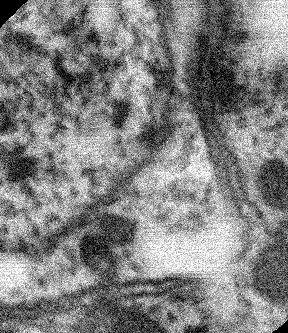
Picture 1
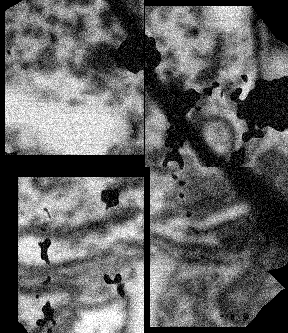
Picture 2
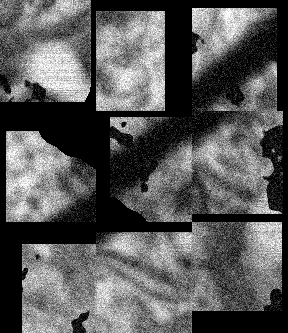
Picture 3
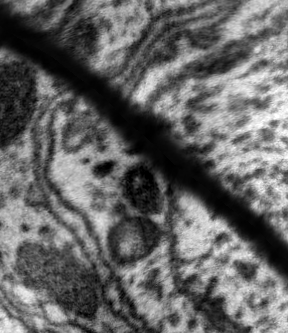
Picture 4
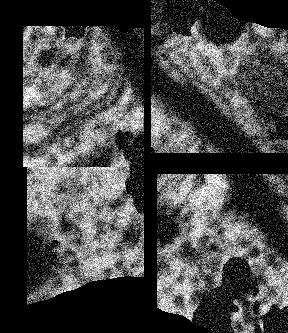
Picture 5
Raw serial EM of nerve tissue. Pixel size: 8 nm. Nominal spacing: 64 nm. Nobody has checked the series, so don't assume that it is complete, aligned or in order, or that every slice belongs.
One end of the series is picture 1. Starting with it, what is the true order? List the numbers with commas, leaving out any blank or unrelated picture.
1, 4, 3, 2, 5

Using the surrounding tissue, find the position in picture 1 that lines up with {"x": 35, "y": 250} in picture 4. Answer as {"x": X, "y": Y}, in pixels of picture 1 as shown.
{"x": 154, "y": 328}

